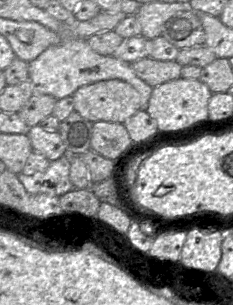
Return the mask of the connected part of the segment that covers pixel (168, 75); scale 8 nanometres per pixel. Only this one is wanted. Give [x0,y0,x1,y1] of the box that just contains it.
[131,57,182,87]

